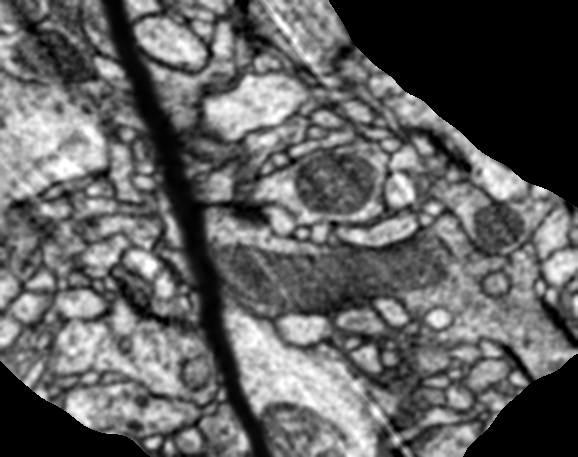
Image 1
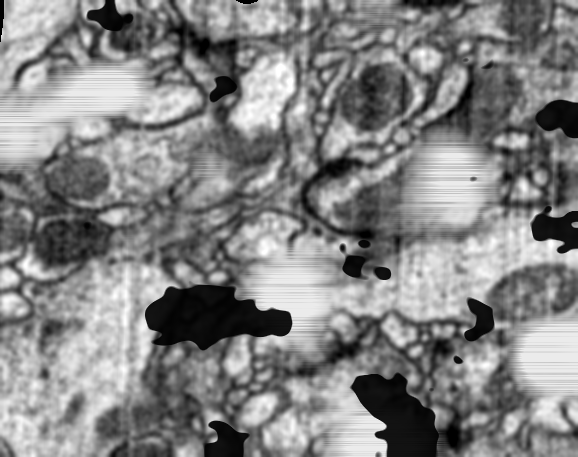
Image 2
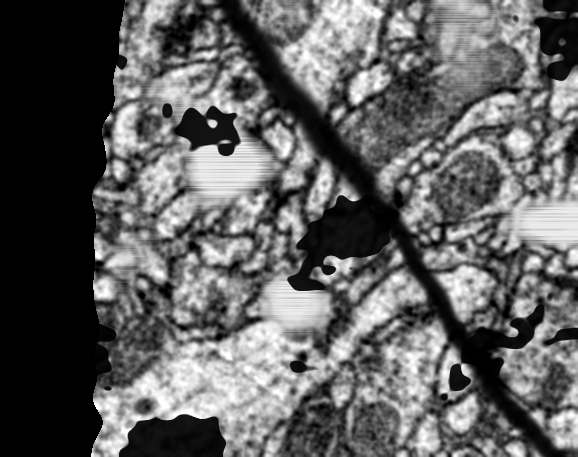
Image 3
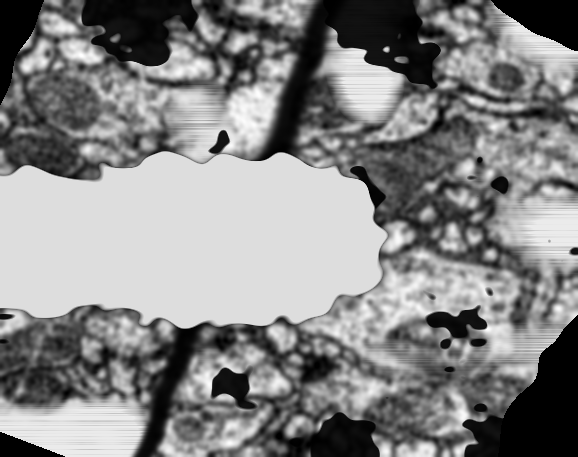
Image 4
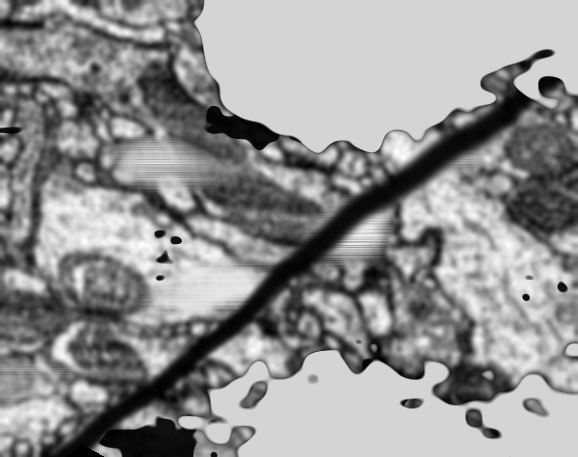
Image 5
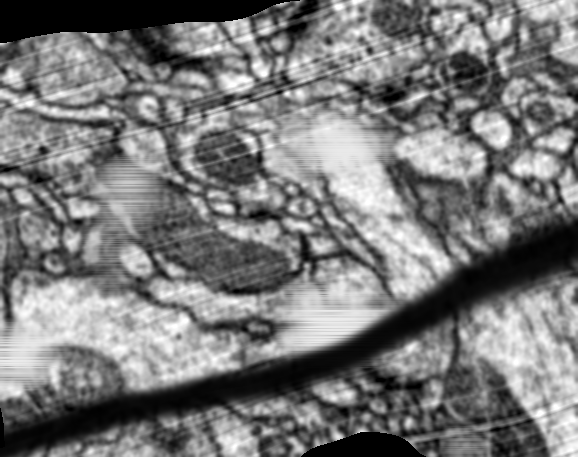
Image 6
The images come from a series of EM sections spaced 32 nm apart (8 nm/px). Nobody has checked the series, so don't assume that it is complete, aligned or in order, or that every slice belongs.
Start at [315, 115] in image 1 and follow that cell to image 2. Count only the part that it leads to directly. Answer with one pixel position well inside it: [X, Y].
[324, 59]

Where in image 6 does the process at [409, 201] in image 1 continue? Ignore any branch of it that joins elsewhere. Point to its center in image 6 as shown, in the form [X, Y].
[173, 109]

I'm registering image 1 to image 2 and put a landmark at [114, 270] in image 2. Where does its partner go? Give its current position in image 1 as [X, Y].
[66, 109]

